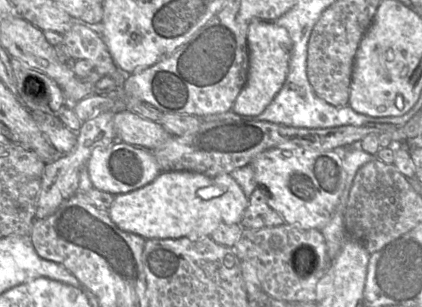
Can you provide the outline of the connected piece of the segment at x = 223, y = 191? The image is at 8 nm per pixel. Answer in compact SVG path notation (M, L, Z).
M192 171L161 172L151 183L116 195L108 213L115 225L148 239L210 236L220 226L239 224L249 197L230 174L207 176Z

